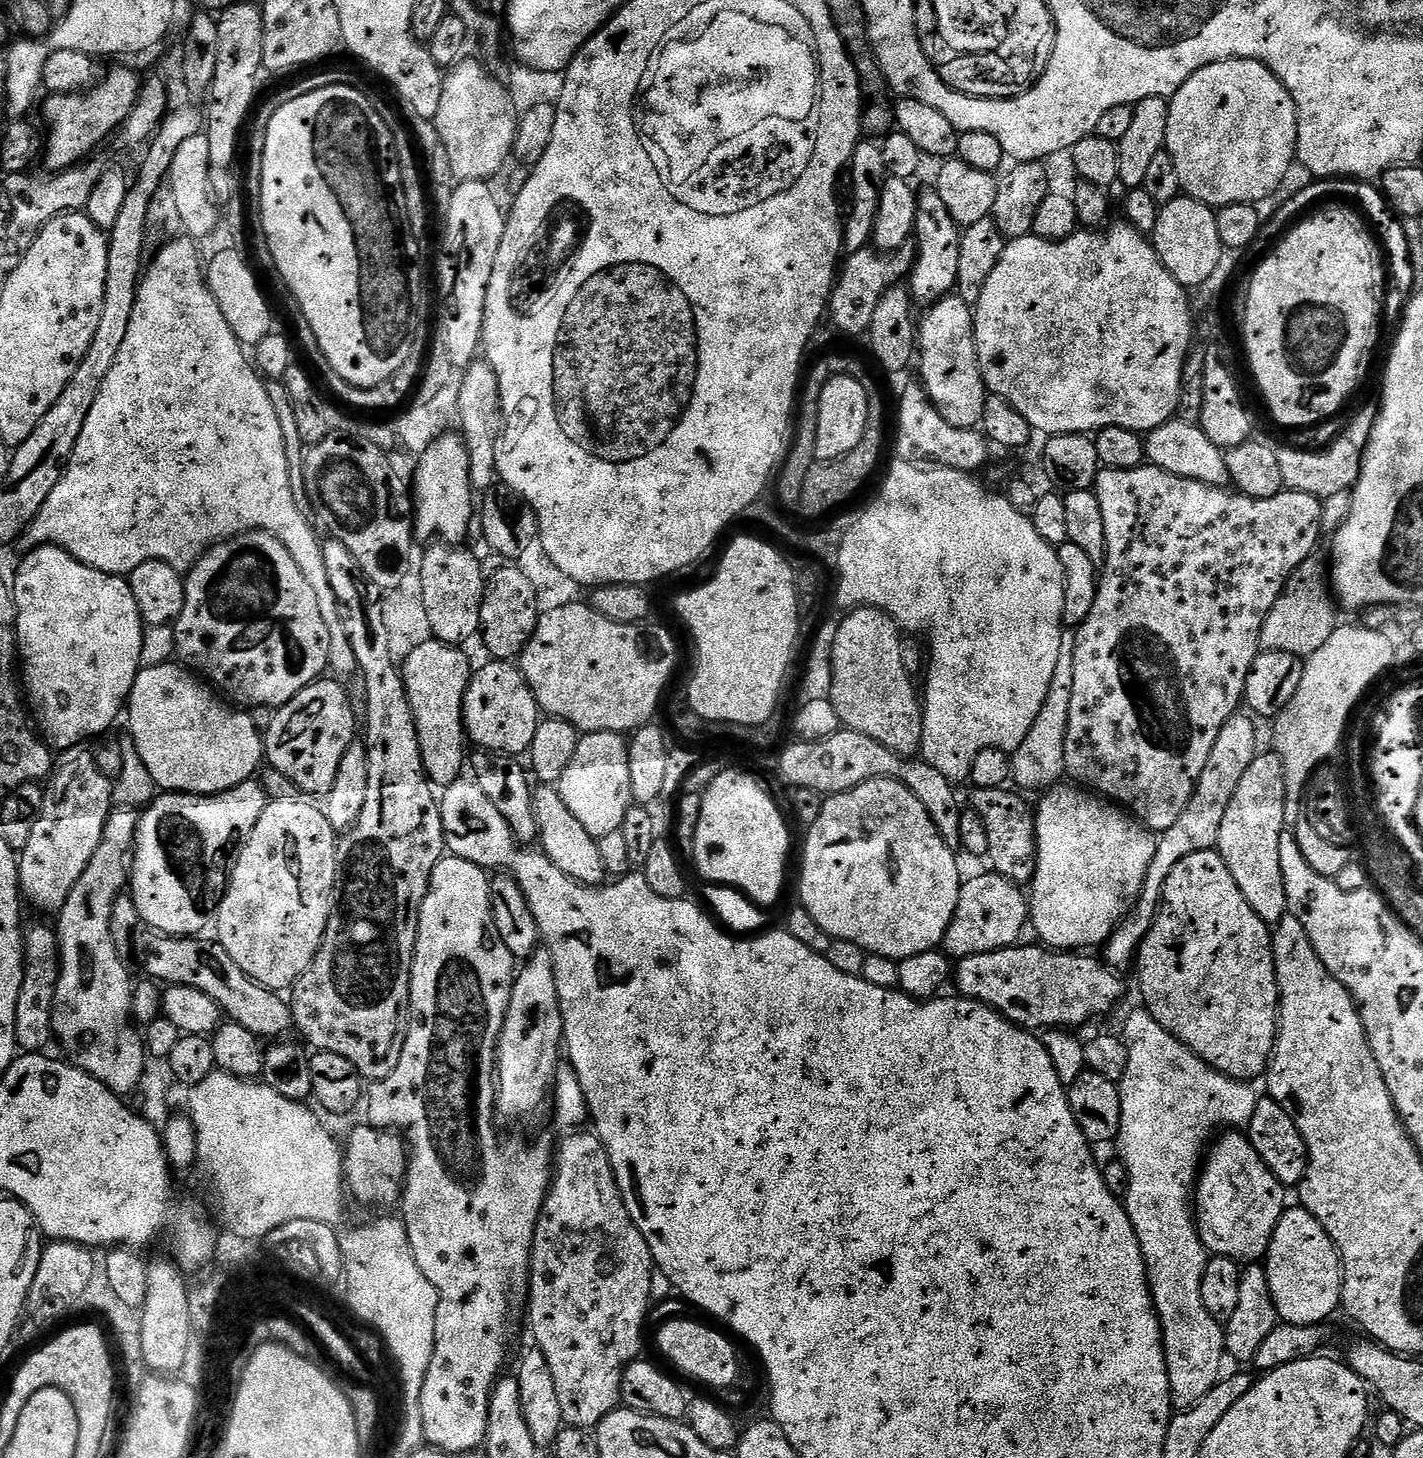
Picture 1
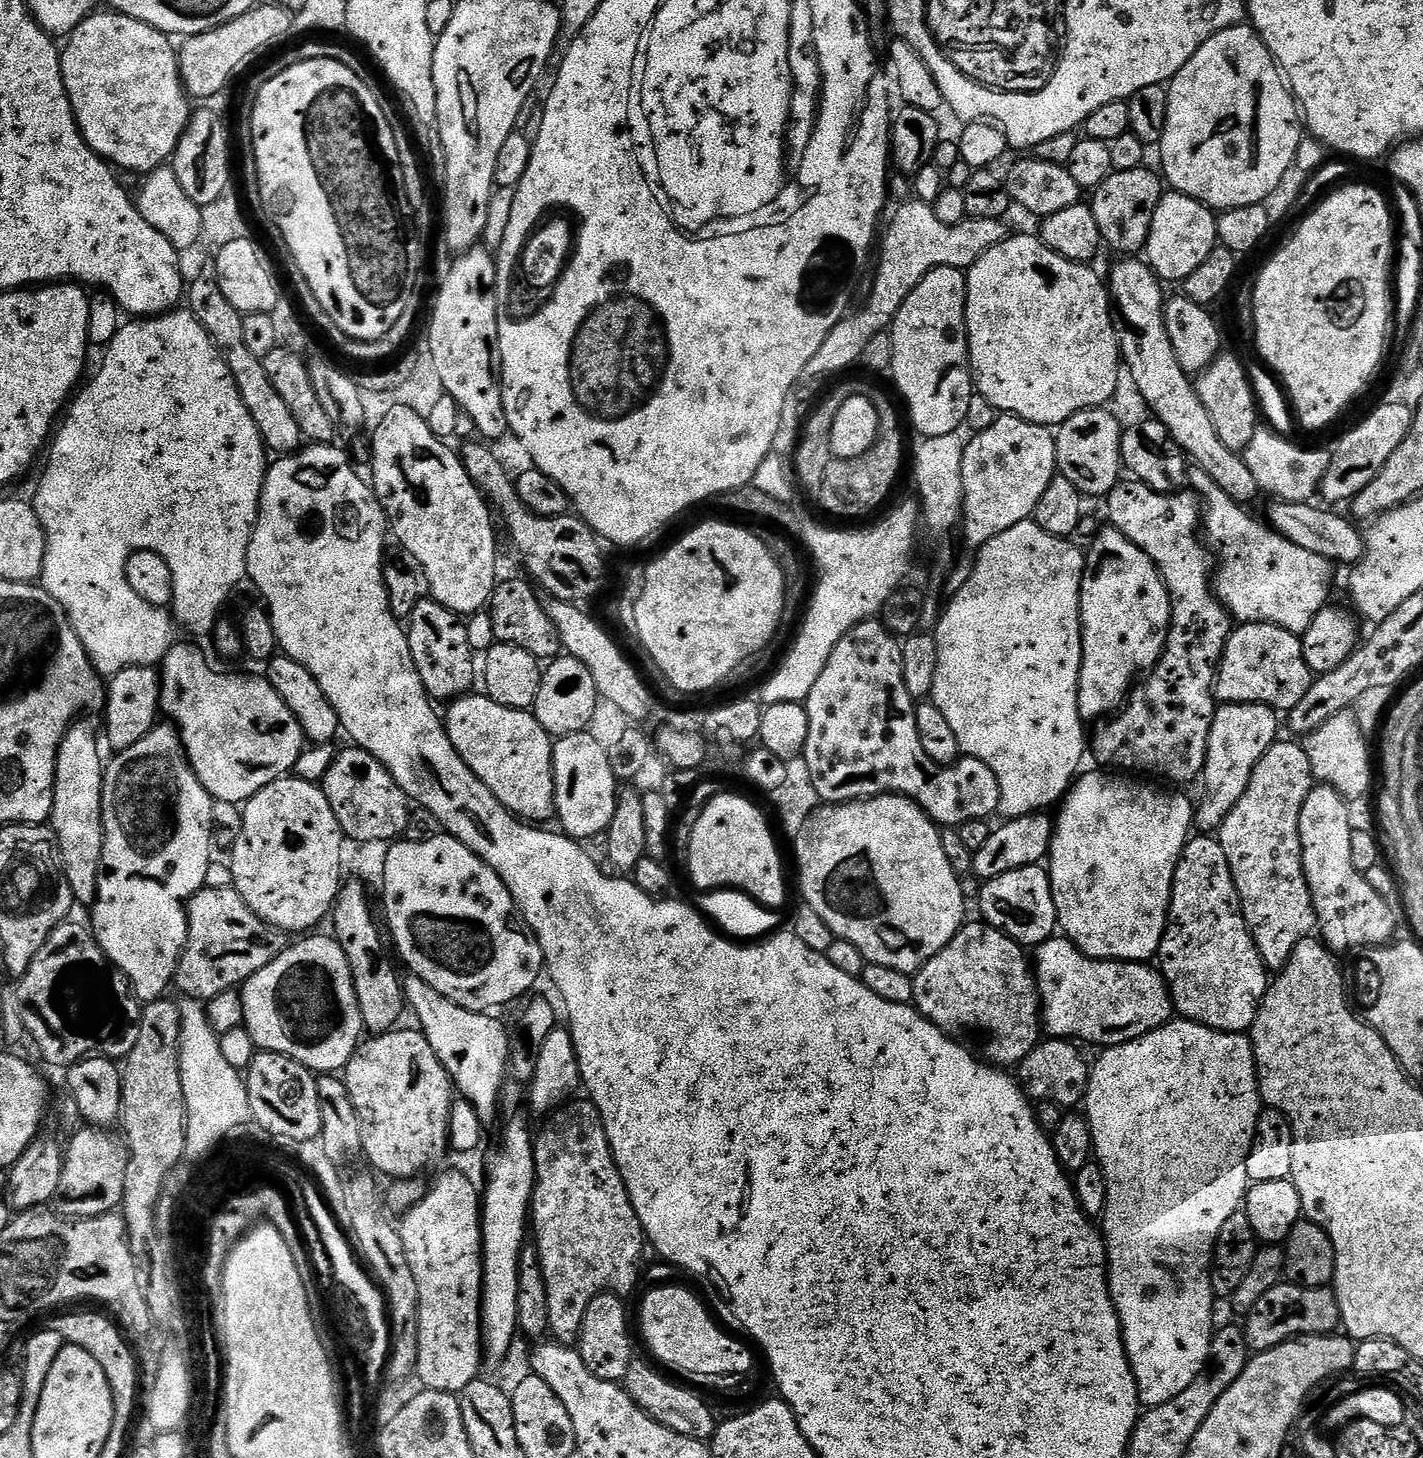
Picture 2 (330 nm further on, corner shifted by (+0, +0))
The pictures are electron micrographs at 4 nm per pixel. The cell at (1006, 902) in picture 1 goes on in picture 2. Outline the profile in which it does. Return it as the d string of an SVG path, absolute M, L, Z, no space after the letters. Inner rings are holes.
M1031 864L1025 868L1015 868L987 881L981 888L984 888L980 892L980 912L984 915L981 917L993 928L1006 933L1022 946L1039 946L1053 939L1058 921L1047 867Z

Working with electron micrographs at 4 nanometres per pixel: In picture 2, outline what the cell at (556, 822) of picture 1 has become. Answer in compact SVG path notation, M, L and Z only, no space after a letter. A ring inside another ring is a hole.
M487 694L476 695L458 696L447 705L448 716L446 712L443 722L454 750L458 750L462 762L466 762L470 770L474 770L474 774L488 787L490 794L494 794L494 798L498 798L498 802L502 802L502 806L506 806L506 810L513 816L536 826L543 825L543 820L551 821L556 814L552 765L553 737L536 721L531 711L507 708L491 700Z

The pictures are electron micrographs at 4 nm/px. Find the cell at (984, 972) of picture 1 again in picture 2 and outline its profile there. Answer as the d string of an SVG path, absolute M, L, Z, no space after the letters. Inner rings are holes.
M1067 938L1047 940L1045 944L1039 945L1035 952L1034 975L1036 990L1040 993L1042 1028L1049 1037L1057 1040L1071 1040L1081 1045L1100 1044L1101 1049L1113 1048L1119 1044L1125 1044L1127 1040L1145 1036L1147 1032L1161 1028L1173 1019L1174 1009L1172 995L1168 992L1168 983L1155 967L1147 963L1095 960L1077 950Z

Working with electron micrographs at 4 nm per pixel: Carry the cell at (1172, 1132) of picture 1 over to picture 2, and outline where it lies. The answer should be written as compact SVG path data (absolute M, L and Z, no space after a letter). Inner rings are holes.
M1173 1018L1168 1023L1147 1032L1125 1044L1105 1048L1099 1053L1096 1064L1091 1065L1088 1074L1088 1093L1082 1101L1082 1112L1090 1126L1092 1150L1095 1163L1100 1165L1106 1178L1106 1206L1102 1217L1104 1249L1108 1251L1108 1292L1120 1319L1120 1331L1124 1333L1124 1349L1132 1367L1138 1386L1140 1403L1145 1409L1157 1408L1182 1394L1204 1374L1212 1345L1212 1251L1218 1233L1230 1218L1230 1214L1241 1211L1248 1194L1250 1181L1246 1174L1246 1158L1250 1158L1250 1146L1254 1142L1254 1130L1262 1111L1260 1078L1256 1074L1256 1055L1252 1041L1243 1032L1219 1032L1210 1026L1196 1024L1193 1020Z

